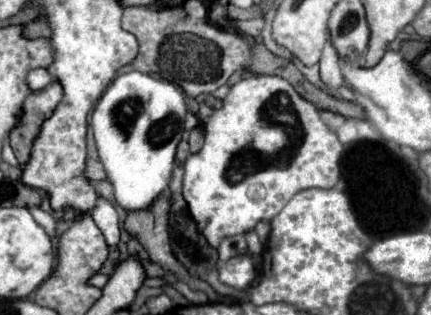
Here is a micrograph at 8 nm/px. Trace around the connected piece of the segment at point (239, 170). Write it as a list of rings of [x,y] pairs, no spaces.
[[[252,75],[248,79],[242,79],[238,81],[236,85],[230,87],[224,103],[220,109],[216,109],[208,121],[204,123],[204,147],[196,153],[196,155],[190,155],[184,163],[184,189],[182,189],[182,195],[186,197],[188,205],[190,205],[190,215],[194,217],[194,221],[198,221],[198,225],[202,225],[202,233],[204,237],[210,241],[210,245],[220,245],[220,241],[224,237],[232,237],[232,235],[240,235],[248,229],[254,229],[256,223],[260,221],[270,221],[274,219],[282,207],[290,201],[292,195],[296,195],[298,191],[304,191],[304,189],[310,189],[310,187],[320,187],[320,189],[330,189],[330,187],[336,187],[338,179],[340,179],[340,159],[342,159],[342,143],[338,141],[338,137],[334,133],[330,133],[330,129],[326,129],[324,121],[318,117],[318,109],[314,103],[310,103],[308,99],[304,99],[302,95],[296,93],[296,89],[282,77],[276,77],[276,75]]]

